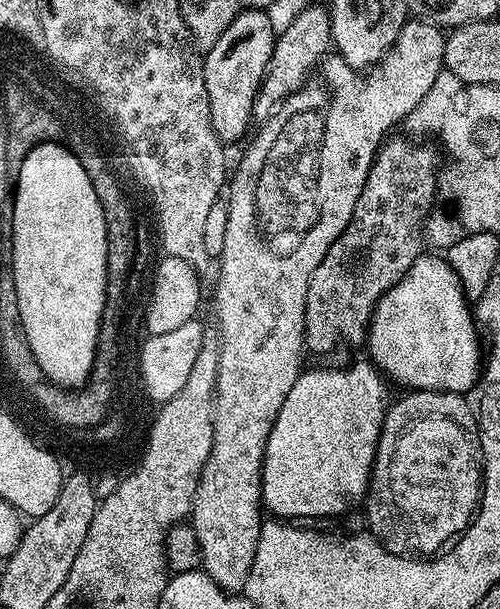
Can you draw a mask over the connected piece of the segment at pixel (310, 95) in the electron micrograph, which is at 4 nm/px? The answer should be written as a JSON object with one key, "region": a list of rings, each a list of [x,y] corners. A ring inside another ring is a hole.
{"region":[[[409,18],[404,21],[398,38],[393,42],[390,51],[381,58],[379,64],[367,69],[357,70],[344,61],[339,54],[329,54],[316,65],[307,82],[297,92],[290,94],[267,120],[259,125],[260,129],[247,141],[248,149],[236,168],[236,173],[231,173],[230,183],[226,188],[226,203],[228,205],[228,217],[226,218],[226,243],[222,246],[222,254],[218,257],[220,264],[220,277],[216,280],[216,324],[220,327],[220,361],[218,362],[218,382],[216,383],[216,405],[214,406],[214,442],[210,450],[210,458],[200,475],[200,485],[194,498],[194,506],[190,523],[194,534],[198,538],[200,546],[200,563],[202,571],[214,582],[218,582],[228,591],[239,593],[243,589],[246,578],[250,574],[250,566],[254,562],[254,550],[258,550],[258,534],[262,523],[262,474],[264,468],[264,451],[266,442],[270,438],[272,423],[278,418],[278,410],[290,394],[290,386],[300,377],[304,356],[306,357],[306,345],[304,343],[304,315],[306,314],[306,290],[312,277],[312,272],[326,258],[326,250],[337,238],[344,233],[354,210],[358,206],[358,198],[366,186],[366,178],[372,169],[372,162],[384,143],[388,132],[396,123],[407,121],[408,115],[426,98],[430,86],[434,86],[434,78],[438,78],[444,67],[444,37],[440,25],[431,24],[429,20]]]}

